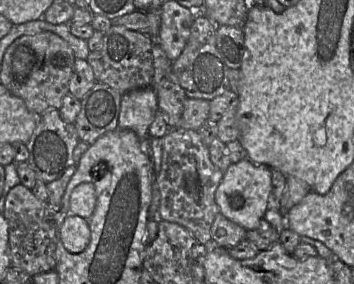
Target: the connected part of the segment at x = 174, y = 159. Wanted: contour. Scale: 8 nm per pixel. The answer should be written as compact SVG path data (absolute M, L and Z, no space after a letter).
M172 128L162 138L163 155L161 170L156 183L160 191L159 218L177 223L208 248L213 240L211 227L220 212L215 192L223 178L223 172L211 161L208 147L196 130Z

